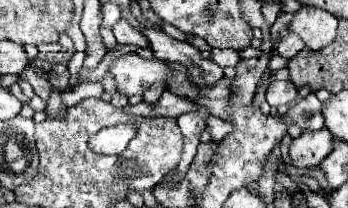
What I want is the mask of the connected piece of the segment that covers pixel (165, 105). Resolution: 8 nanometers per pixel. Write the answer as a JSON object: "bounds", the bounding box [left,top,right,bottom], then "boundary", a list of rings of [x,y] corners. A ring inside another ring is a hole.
{"bounds":[156,89,200,117],"boundary":[[[168,89],[162,93],[160,101],[156,103],[156,111],[160,117],[180,117],[182,113],[190,113],[190,111],[198,111],[200,105],[188,97],[180,97],[170,93]]]}

